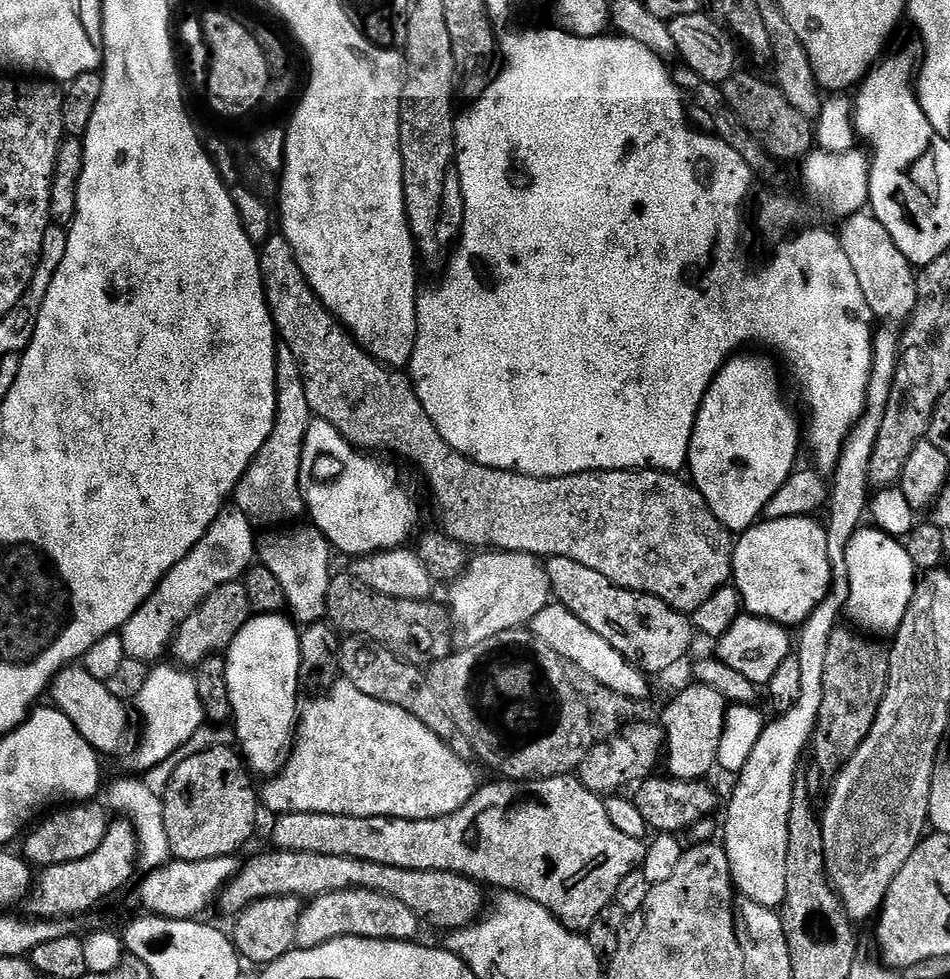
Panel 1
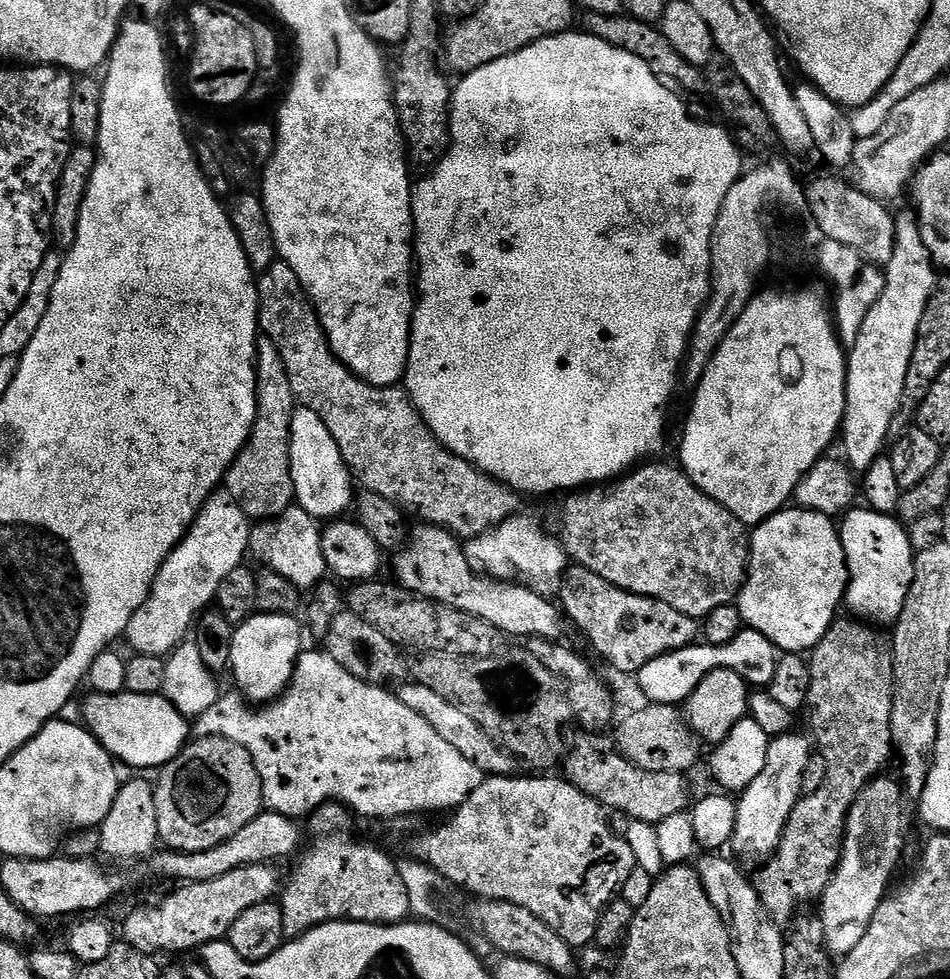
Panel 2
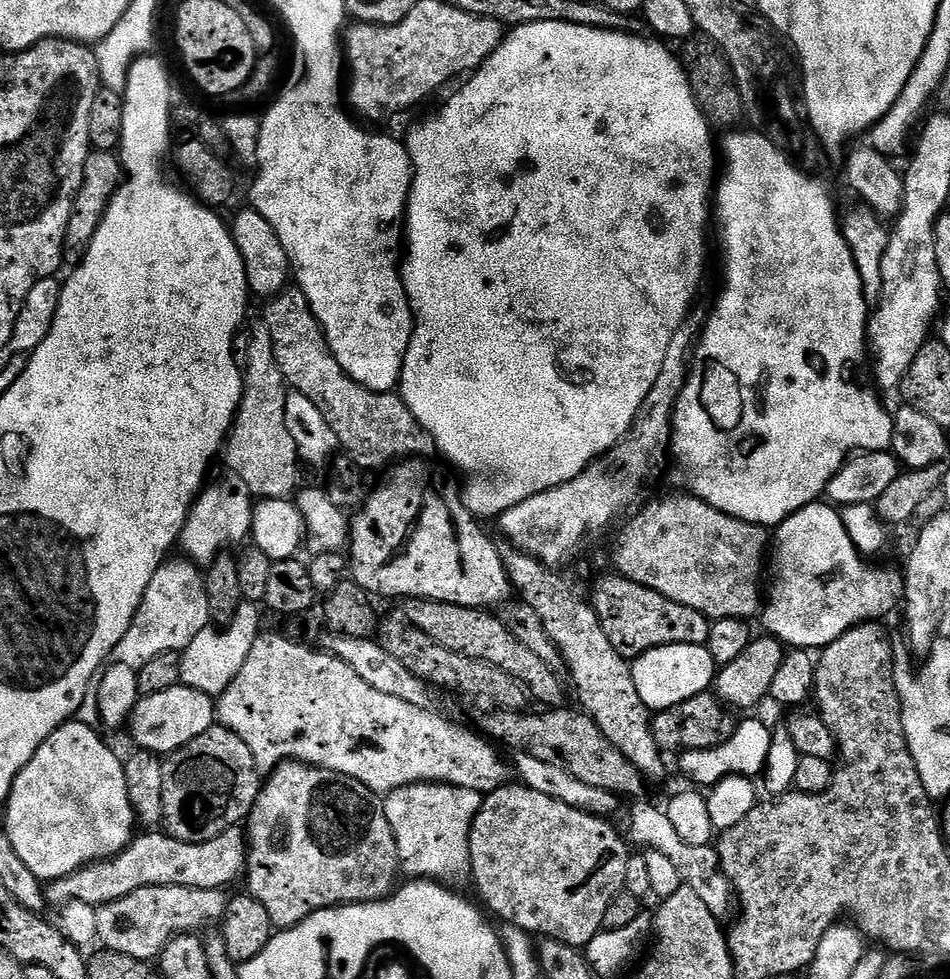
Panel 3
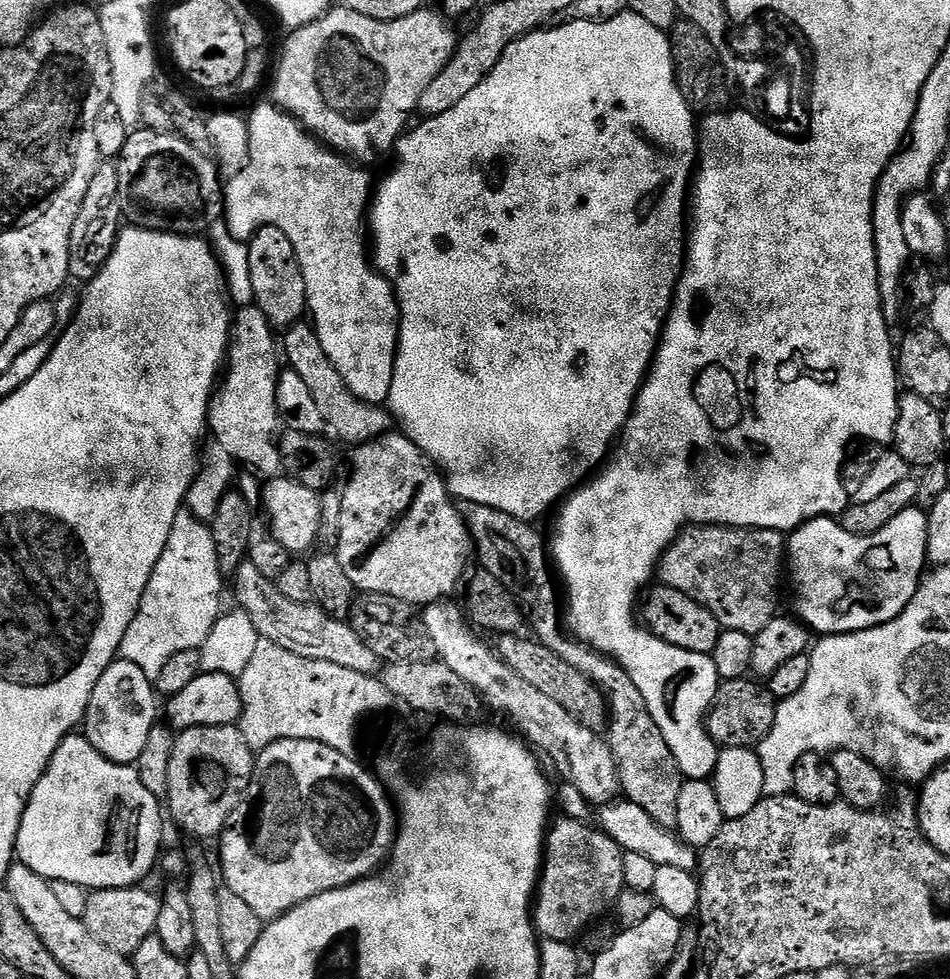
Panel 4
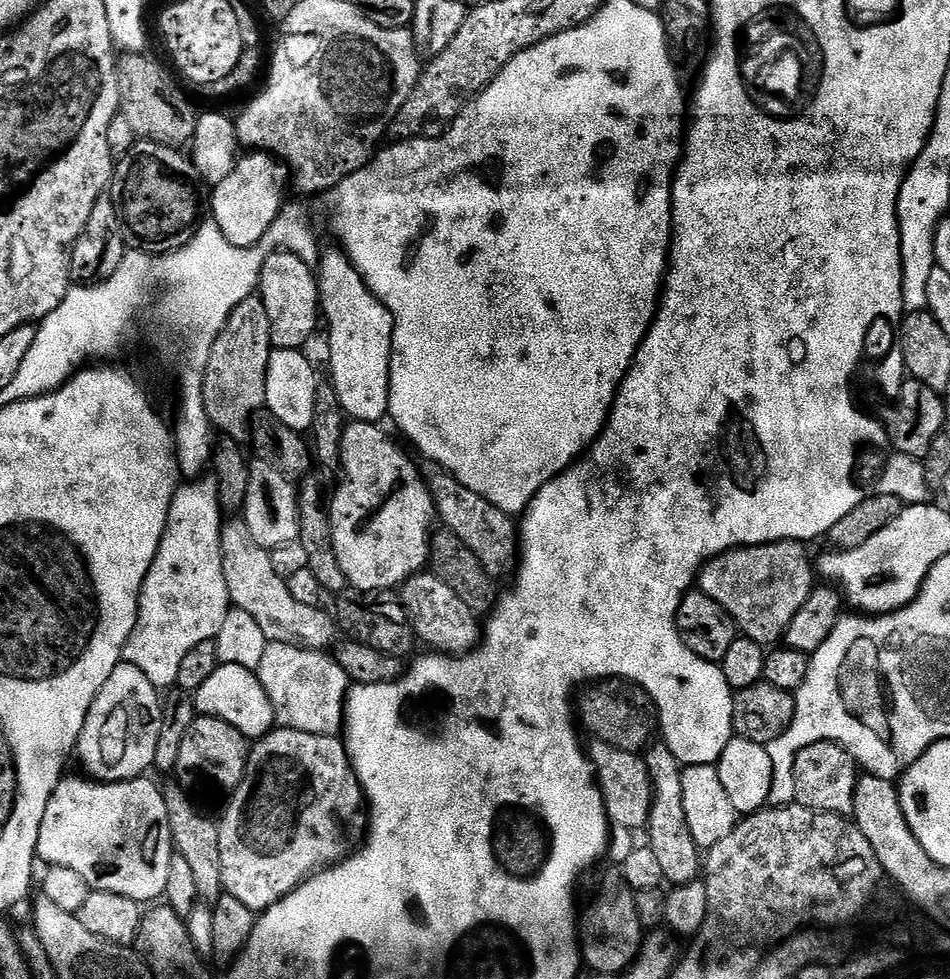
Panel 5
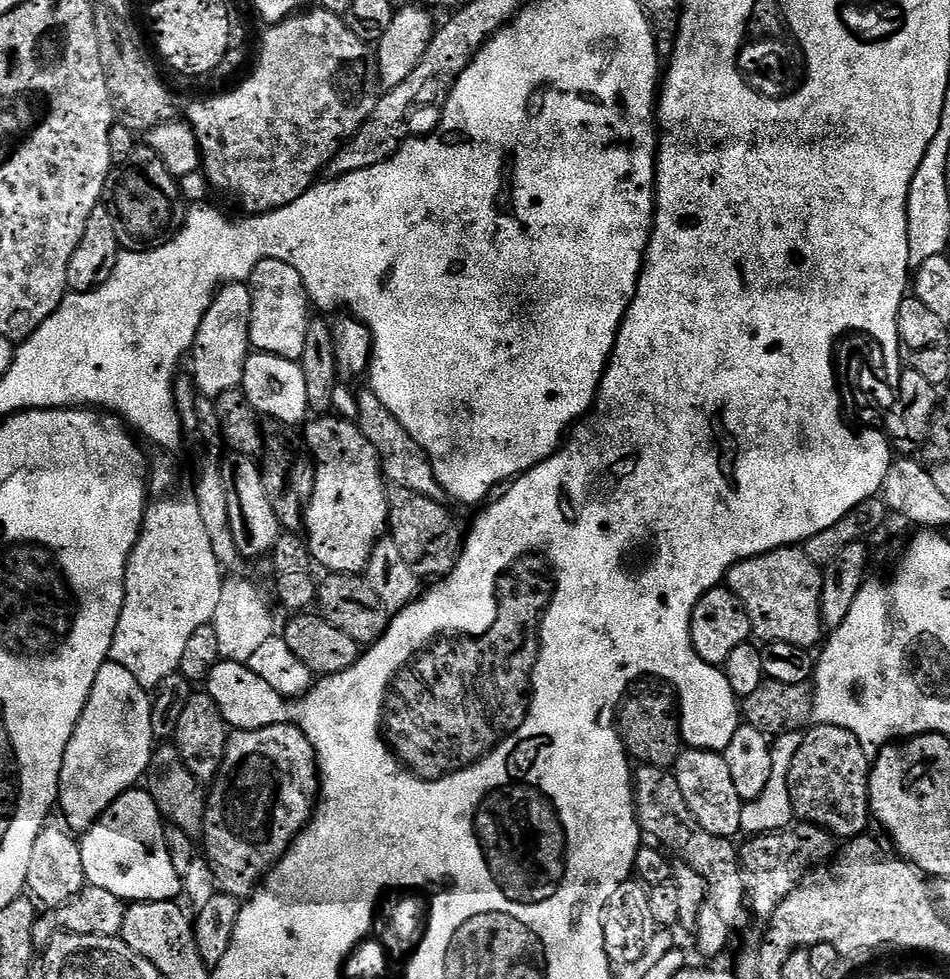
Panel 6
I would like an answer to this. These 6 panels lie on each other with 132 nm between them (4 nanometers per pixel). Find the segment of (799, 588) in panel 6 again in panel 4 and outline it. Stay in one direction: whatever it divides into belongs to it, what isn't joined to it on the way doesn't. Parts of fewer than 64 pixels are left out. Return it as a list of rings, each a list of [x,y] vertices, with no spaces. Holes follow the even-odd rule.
[[[697,524],[689,526],[677,536],[676,541],[672,543],[672,547],[661,556],[658,565],[658,580],[661,585],[673,588],[674,590],[682,590],[682,594],[686,594],[686,598],[694,598],[694,602],[706,606],[706,610],[710,610],[710,614],[714,614],[714,618],[718,618],[721,629],[738,630],[742,634],[751,637],[758,635],[762,630],[766,630],[766,626],[770,626],[770,622],[781,611],[780,579],[785,579],[785,576],[786,536],[778,528],[728,528],[724,524]]]

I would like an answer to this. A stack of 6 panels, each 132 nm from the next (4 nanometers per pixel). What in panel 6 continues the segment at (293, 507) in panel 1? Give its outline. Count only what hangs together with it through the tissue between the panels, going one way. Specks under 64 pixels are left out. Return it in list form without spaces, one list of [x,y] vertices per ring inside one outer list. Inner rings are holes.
[[[237,282],[235,284],[225,284],[216,289],[216,294],[213,296],[210,306],[206,310],[206,314],[202,318],[202,326],[198,326],[198,334],[196,335],[196,343],[190,353],[190,364],[192,360],[192,376],[196,379],[196,392],[202,396],[208,396],[211,398],[217,398],[218,396],[225,394],[227,391],[234,391],[241,387],[243,382],[243,371],[246,367],[247,358],[250,355],[250,349],[252,348],[252,339],[250,338],[250,318],[252,317],[252,290],[247,283]]]

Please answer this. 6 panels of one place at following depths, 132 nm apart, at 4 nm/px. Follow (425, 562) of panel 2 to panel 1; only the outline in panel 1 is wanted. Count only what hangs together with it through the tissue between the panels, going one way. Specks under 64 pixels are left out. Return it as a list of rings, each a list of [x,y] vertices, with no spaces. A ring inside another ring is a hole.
[[[550,602],[531,621],[530,631],[542,642],[546,642],[546,646],[550,646],[550,650],[554,650],[554,654],[558,654],[561,660],[582,670],[582,674],[590,674],[594,682],[602,682],[602,686],[606,686],[611,692],[622,694],[634,702],[647,698],[649,677],[629,660],[622,658],[622,654],[618,654],[618,650],[614,650],[614,646],[610,646],[606,638],[601,638],[595,630],[590,630],[590,626],[586,626],[582,618],[566,610],[566,606]]]

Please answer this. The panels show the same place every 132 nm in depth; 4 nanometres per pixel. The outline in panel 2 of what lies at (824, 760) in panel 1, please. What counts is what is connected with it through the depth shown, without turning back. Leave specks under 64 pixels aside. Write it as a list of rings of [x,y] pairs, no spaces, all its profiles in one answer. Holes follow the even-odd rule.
[[[849,619],[834,620],[808,658],[810,690],[806,716],[812,719],[811,735],[818,754],[826,758],[826,782],[818,790],[801,795],[779,844],[754,876],[762,906],[777,922],[791,921],[803,904],[819,901],[824,895],[824,887],[840,861],[844,823],[857,792],[881,775],[887,769],[884,767],[888,759],[894,756],[891,643],[875,627]]]

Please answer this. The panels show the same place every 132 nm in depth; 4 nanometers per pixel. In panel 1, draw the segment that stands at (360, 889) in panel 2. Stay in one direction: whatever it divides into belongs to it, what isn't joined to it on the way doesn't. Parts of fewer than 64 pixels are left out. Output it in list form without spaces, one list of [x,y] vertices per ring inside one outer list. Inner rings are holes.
[[[342,890],[316,896],[301,907],[296,947],[313,948],[347,936],[412,942],[417,939],[416,931],[419,928],[422,928],[422,922],[416,917],[414,910],[402,906],[402,902],[394,902],[394,898],[386,898],[370,890]]]

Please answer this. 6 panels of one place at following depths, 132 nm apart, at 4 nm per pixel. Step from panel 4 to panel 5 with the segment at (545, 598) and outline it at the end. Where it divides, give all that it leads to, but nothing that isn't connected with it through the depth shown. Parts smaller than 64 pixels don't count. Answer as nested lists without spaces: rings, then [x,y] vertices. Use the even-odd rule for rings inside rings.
[[[432,470],[436,472],[427,473],[426,483],[429,492],[432,493],[432,503],[434,505],[435,515],[438,517],[445,529],[459,538],[467,548],[472,551],[474,558],[478,558],[478,562],[482,562],[482,566],[488,572],[488,575],[493,578],[504,576],[508,571],[511,573],[518,564],[518,524],[516,524],[509,513],[498,510],[489,500],[482,498],[478,494],[474,494],[474,490],[470,490],[466,486],[462,486],[454,479],[453,476],[448,475],[443,470]],[[656,742],[651,747],[642,756],[652,783],[652,805],[648,811],[646,846],[654,850],[656,859],[662,866],[665,881],[669,885],[689,884],[701,879],[702,849],[694,842],[694,834],[690,834],[690,825],[686,823],[686,809],[682,807],[682,765],[664,743]]]

